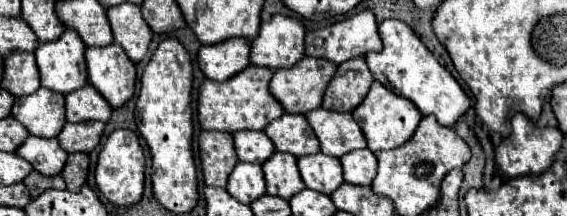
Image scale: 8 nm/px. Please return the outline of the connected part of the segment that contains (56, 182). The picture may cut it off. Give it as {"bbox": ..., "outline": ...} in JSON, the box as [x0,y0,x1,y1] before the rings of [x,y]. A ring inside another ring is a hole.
{"bbox":[24,171,66,199],"outline":[[[32,171],[26,179],[24,179],[24,185],[28,187],[30,191],[30,199],[36,199],[40,193],[44,193],[46,189],[66,189],[66,183],[62,179],[62,175],[56,175],[56,177],[46,177],[46,175],[40,175],[38,171]]]}

